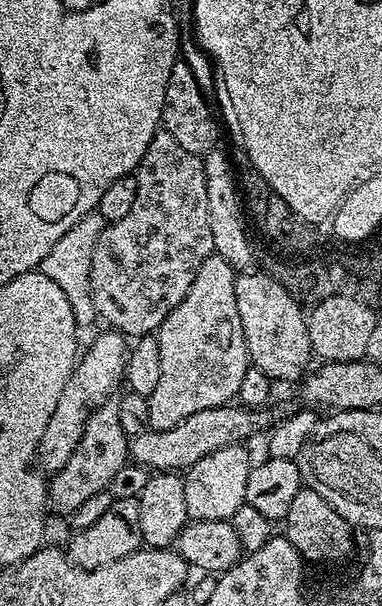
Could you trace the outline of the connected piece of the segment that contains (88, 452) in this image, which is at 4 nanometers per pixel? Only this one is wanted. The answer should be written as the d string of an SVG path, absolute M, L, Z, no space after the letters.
M106 402L89 416L87 426L83 430L83 438L71 454L71 462L63 466L63 470L52 473L48 481L49 504L57 507L65 514L72 514L91 494L99 494L106 491L115 478L115 473L129 460L130 437L126 436L122 423L119 420L119 410L117 404Z

